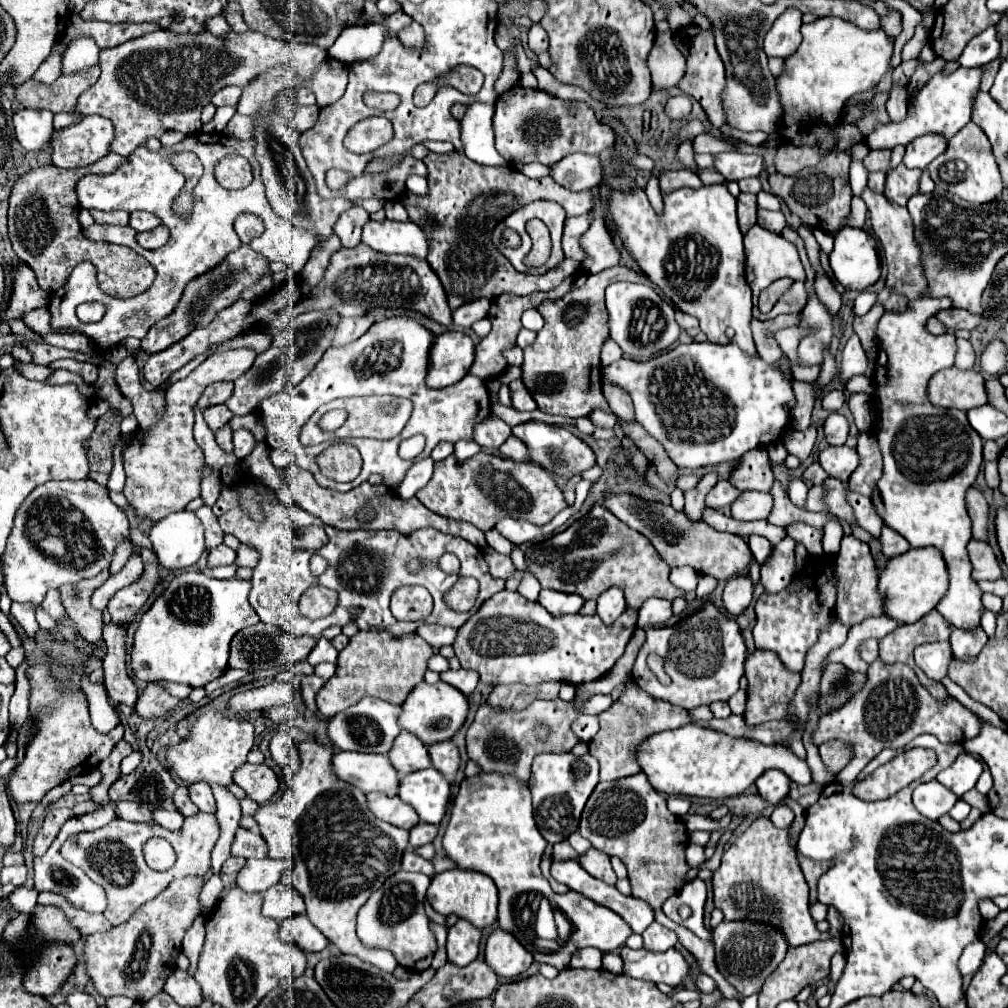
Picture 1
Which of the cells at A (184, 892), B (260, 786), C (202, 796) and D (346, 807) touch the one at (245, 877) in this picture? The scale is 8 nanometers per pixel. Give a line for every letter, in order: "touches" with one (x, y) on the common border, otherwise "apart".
A: apart
B: apart
C: apart
D: touches (281, 859)

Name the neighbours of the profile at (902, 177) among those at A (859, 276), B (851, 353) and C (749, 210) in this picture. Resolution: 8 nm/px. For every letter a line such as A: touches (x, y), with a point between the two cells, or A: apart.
A: apart
B: apart
C: apart

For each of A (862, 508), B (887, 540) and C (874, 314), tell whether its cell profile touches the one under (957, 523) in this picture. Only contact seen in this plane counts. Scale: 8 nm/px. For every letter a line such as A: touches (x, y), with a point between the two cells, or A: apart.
A: touches (876, 512)
B: touches (899, 534)
C: touches (875, 328)

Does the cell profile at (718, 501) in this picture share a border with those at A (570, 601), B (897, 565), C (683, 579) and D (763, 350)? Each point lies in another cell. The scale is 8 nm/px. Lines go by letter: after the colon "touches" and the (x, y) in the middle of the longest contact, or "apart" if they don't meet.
A: apart
B: apart
C: apart
D: apart

